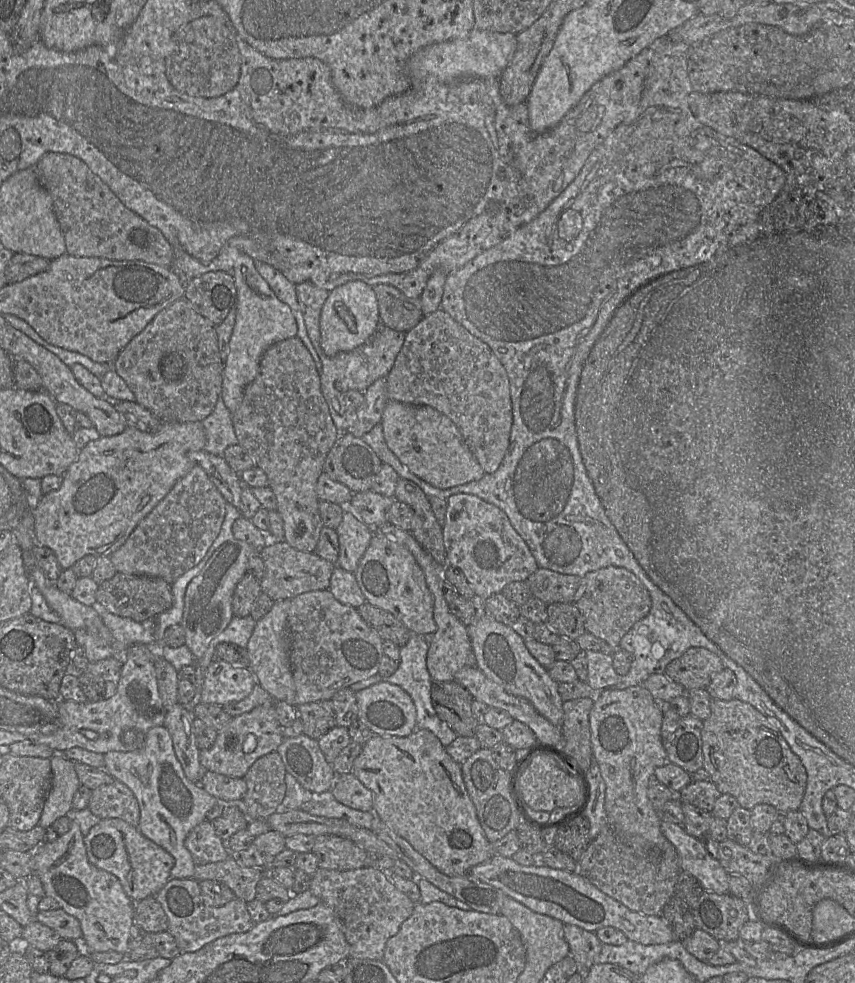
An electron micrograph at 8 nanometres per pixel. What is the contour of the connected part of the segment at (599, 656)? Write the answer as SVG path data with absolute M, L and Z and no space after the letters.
M598 651L583 652L588 662L587 683L595 692L614 687L622 676L613 667L613 655Z

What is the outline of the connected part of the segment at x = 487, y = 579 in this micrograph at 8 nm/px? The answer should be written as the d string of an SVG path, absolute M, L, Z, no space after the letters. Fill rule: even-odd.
M460 493L447 499L443 524L447 564L459 568L473 588L478 604L502 593L511 582L527 581L539 568L526 542L511 525L507 515L497 506L476 495Z

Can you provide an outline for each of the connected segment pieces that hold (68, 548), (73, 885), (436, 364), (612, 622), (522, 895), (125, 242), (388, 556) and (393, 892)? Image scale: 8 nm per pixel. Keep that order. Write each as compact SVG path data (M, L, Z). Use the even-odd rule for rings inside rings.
M163 422L154 432L142 432L127 427L115 436L101 436L79 450L76 460L63 475L59 489L42 495L33 502L37 543L53 551L63 570L71 568L86 555L109 557L128 539L135 527L170 492L179 479L194 465L187 456L191 451L203 450L206 434L202 422Z
M71 820L70 829L53 842L43 842L33 853L33 873L41 880L46 896L55 899L65 912L81 924L82 946L86 953L116 951L125 955L135 933L135 903L125 893L118 878L92 865L87 857L84 837L76 820Z
M438 309L406 332L404 344L386 377L389 400L410 405L428 405L449 417L461 432L485 473L495 472L509 447L512 403L507 372L487 344L473 336L447 312Z
M606 567L587 573L581 579L573 603L584 616L586 632L615 648L620 648L622 638L649 614L652 607L647 588L635 574L623 567Z
M495 853L488 861L472 867L469 875L500 889L532 911L558 919L564 924L576 925L594 933L602 927L614 927L623 932L628 940L644 945L674 941L673 933L661 915L643 915L630 910L603 893L578 871L569 872L546 865L522 866L512 857Z
M48 152L41 157L33 169L41 185L52 197L67 254L111 260L144 261L171 267L174 252L162 232L129 210L81 159L66 153Z
M374 533L354 574L367 603L391 613L412 634L436 632L434 600L427 587L425 575L411 552L395 539Z
M373 867L345 871L318 868L309 890L334 911L350 945L350 958L383 961L387 941L398 933L416 906L393 884L388 872Z

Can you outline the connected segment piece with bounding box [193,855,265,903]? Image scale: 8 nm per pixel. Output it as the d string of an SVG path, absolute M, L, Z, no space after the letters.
M231 855L220 862L196 865L193 879L222 882L234 892L237 898L248 903L255 899L256 886L264 875L263 869L246 867L237 860L236 856Z

